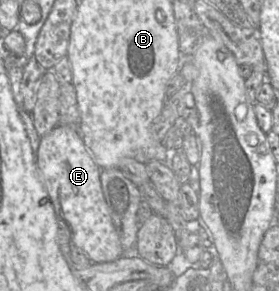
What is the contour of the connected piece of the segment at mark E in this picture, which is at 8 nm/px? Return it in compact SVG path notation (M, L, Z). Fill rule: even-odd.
M57 125L41 137L36 161L56 217L63 221L70 231L71 243L83 250L93 263L112 262L122 257L125 252L101 186L101 168L86 148L79 133L79 125L78 128Z

